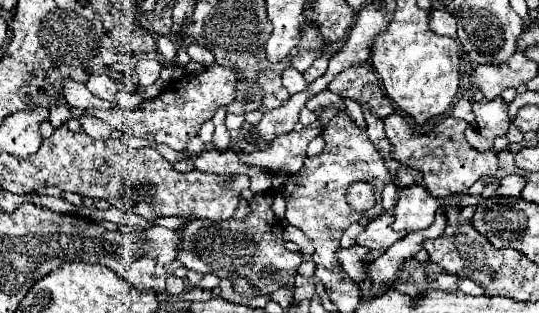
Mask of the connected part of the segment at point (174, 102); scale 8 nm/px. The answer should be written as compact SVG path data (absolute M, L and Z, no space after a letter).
M212 65L202 73L188 73L182 79L168 83L158 97L142 101L142 105L136 111L88 109L88 115L98 117L100 121L108 123L112 129L120 131L122 135L136 135L136 137L150 139L156 143L164 143L172 147L174 151L182 151L186 143L198 135L198 129L202 127L202 123L214 117L214 111L218 107L232 103L234 89L236 89L234 71L224 69L220 65Z

